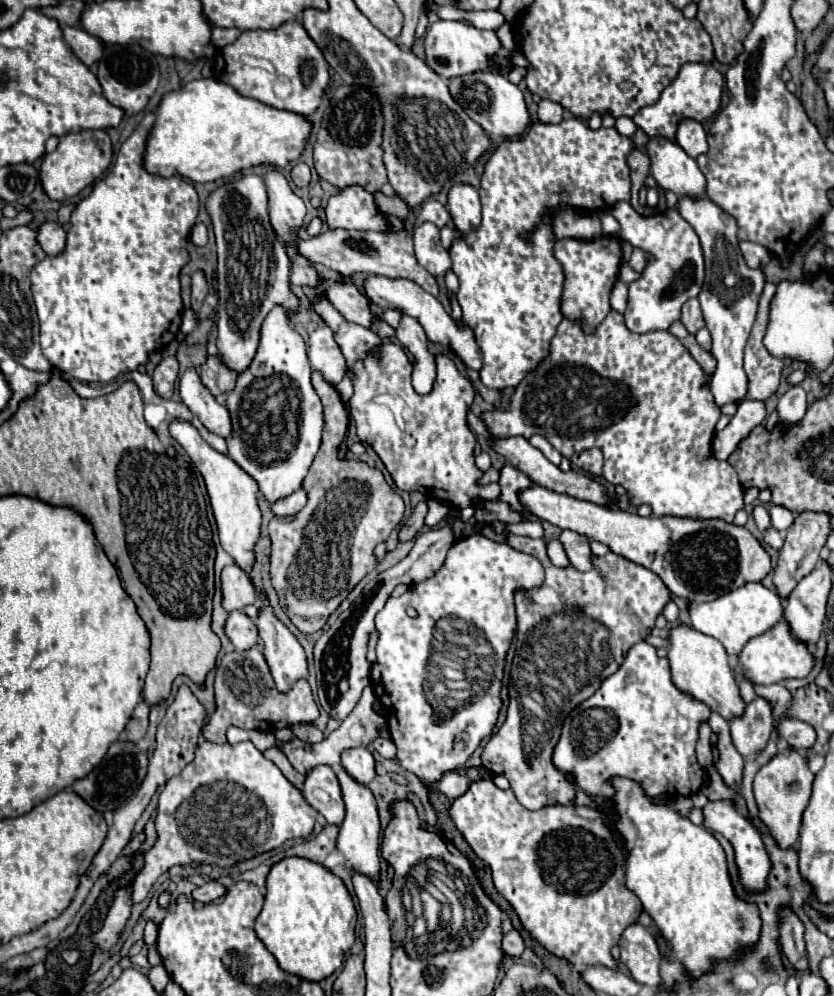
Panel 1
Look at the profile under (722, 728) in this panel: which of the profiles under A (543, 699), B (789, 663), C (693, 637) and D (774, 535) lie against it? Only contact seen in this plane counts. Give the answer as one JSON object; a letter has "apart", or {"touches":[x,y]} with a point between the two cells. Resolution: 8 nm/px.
{"A":"apart","B":"apart","C":{"touches":[721,716]},"D":"apart"}

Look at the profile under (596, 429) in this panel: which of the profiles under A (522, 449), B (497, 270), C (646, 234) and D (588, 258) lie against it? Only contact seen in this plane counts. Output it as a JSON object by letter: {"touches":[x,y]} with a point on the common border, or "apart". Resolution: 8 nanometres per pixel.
{"A":{"touches":[509,435]},"B":{"touches":[545,357]},"C":{"touches":[640,331]},"D":{"touches":[582,328]}}

